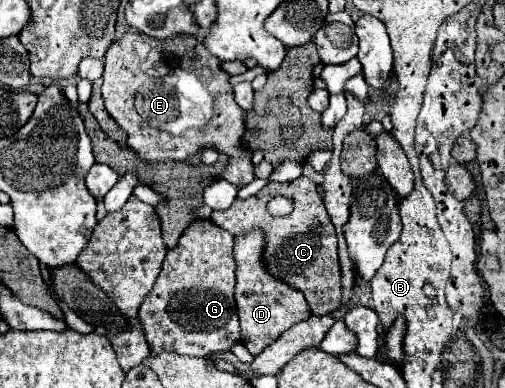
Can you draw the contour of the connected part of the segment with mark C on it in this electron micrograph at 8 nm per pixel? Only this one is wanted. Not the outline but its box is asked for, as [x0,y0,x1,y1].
[209,176,341,316]

